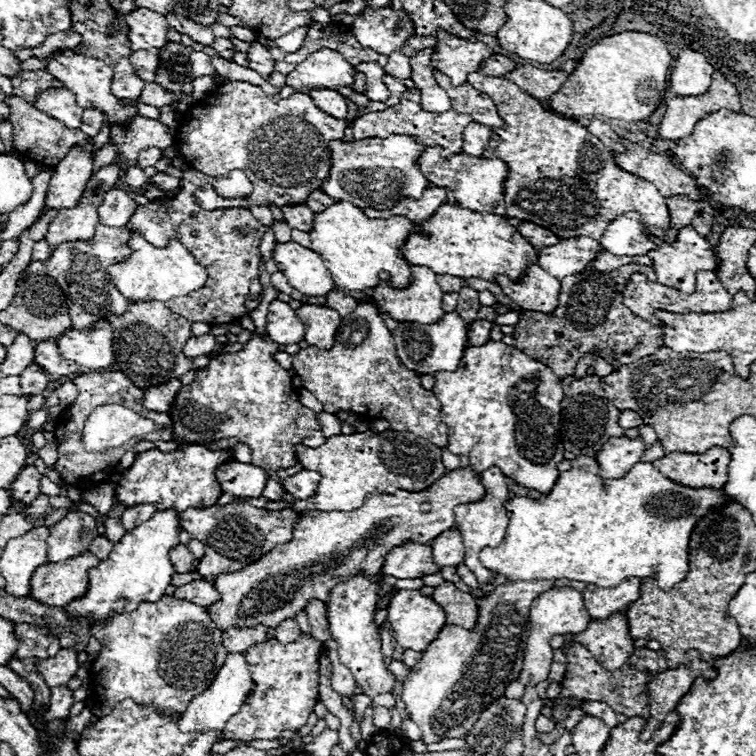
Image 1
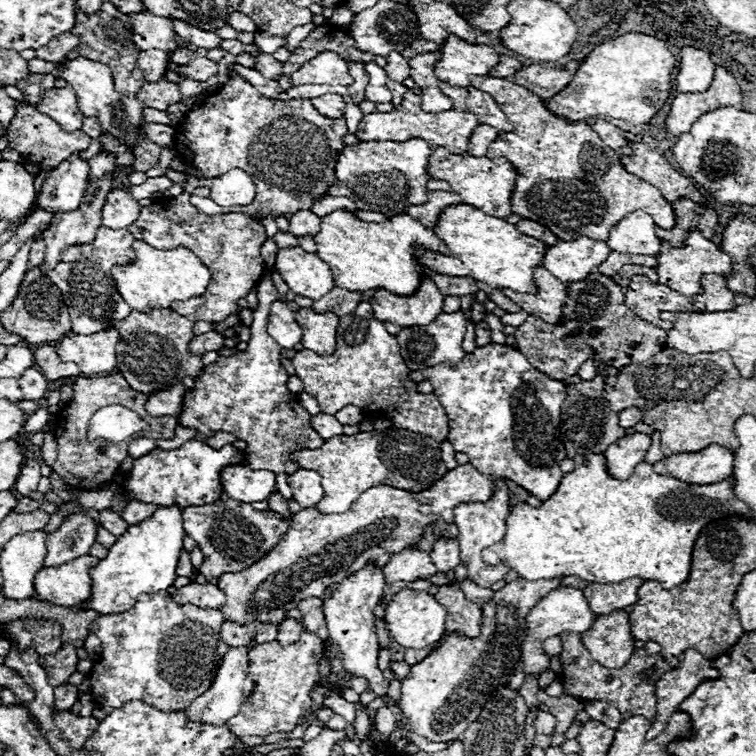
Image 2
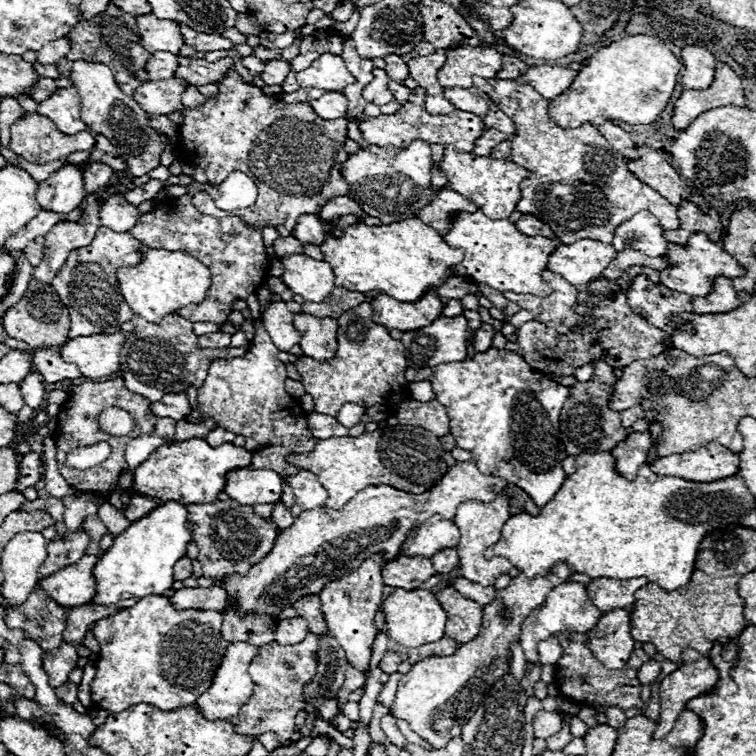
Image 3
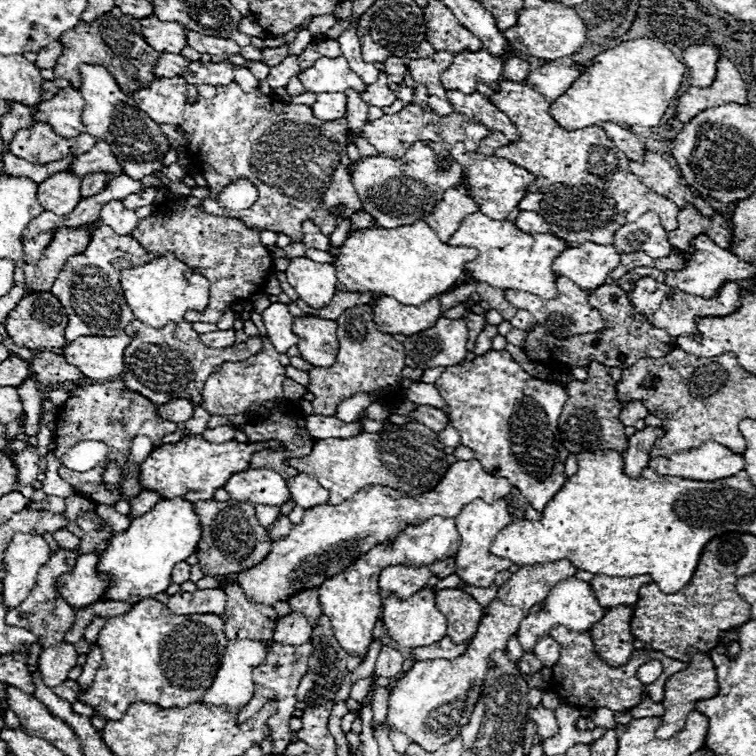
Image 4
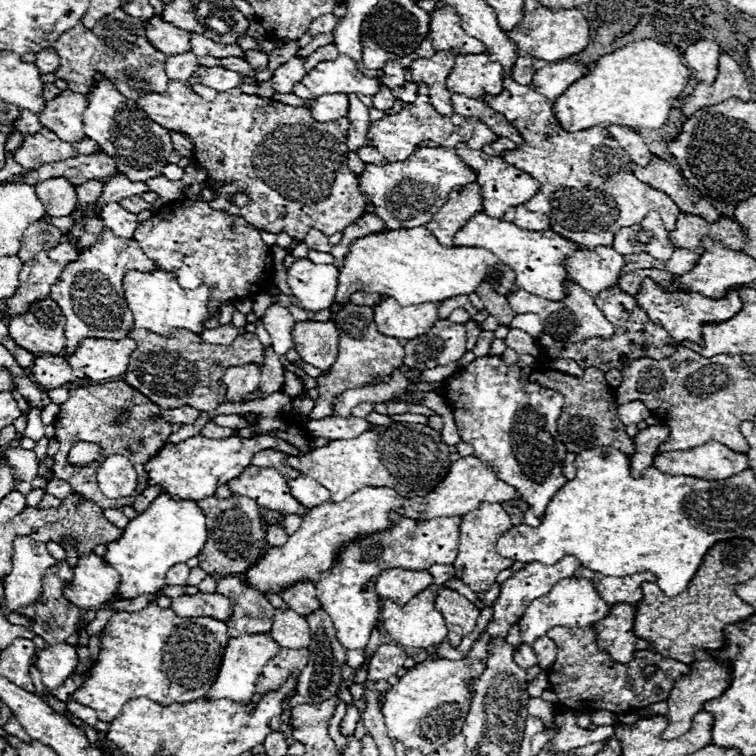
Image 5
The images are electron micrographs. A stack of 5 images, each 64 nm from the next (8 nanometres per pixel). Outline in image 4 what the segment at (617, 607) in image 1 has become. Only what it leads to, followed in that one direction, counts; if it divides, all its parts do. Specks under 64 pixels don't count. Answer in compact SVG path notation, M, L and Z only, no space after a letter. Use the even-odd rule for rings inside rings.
M596 574L590 580L590 586L596 594L596 600L604 608L614 608L620 604L634 606L638 602L638 590L642 584L650 584L652 578L642 574L634 578L610 578L604 574Z

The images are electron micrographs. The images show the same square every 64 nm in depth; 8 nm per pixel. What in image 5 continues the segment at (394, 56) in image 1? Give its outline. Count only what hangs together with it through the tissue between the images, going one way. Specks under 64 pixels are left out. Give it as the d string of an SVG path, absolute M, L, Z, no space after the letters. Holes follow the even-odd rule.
M388 60L384 64L382 72L384 72L384 76L382 76L384 86L388 86L388 88L404 86L404 82L406 82L406 78L404 78L404 66L398 60Z

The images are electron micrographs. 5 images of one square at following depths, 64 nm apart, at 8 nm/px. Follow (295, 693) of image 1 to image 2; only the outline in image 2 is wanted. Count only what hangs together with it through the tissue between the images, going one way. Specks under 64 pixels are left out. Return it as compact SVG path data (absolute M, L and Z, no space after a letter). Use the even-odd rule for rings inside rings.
M304 632L298 644L282 646L276 640L258 644L250 650L250 674L256 684L254 692L242 704L238 716L230 718L230 730L236 736L268 736L274 732L292 732L300 716L312 712L310 690L318 682L318 664L324 654L324 640L312 632Z

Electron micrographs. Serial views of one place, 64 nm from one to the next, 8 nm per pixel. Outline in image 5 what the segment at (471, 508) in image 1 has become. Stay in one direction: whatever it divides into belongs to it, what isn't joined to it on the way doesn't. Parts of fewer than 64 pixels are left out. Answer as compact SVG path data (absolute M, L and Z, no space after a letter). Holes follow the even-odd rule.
M482 504L482 508L478 508L478 512L468 512L462 518L460 524L460 548L458 548L458 556L454 560L454 568L456 568L456 578L460 578L472 592L488 592L490 586L496 582L496 576L510 568L514 560L502 558L496 552L496 542L498 538L508 532L512 528L510 524L510 516L502 510L502 506L498 504Z

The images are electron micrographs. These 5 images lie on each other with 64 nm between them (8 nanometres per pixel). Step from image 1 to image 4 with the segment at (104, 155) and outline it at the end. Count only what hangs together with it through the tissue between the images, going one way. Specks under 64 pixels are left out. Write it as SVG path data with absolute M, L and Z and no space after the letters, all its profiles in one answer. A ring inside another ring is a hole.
M94 174L94 176L84 176L82 184L80 184L80 194L82 198L90 198L98 192L102 192L102 188L106 186L108 176L106 174Z

